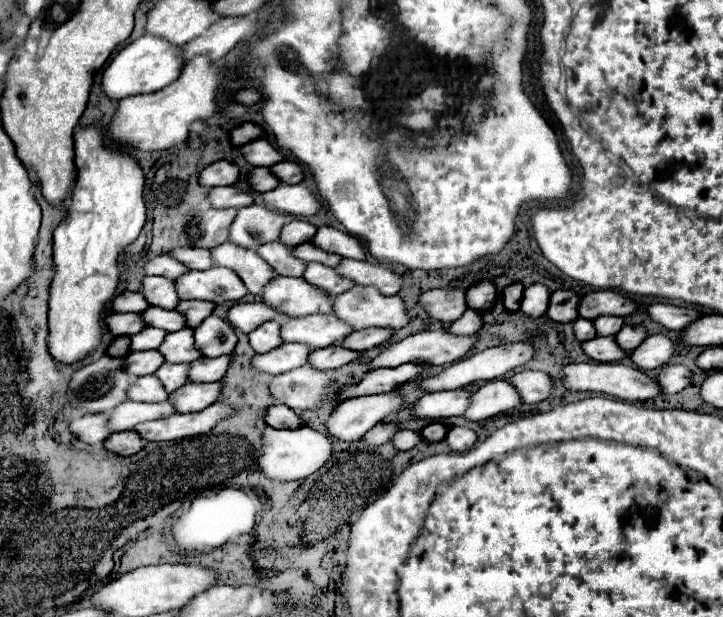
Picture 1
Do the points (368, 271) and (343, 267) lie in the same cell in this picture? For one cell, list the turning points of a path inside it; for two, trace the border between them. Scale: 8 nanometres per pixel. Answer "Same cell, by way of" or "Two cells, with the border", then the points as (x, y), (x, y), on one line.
Same cell, by way of (355, 267)

